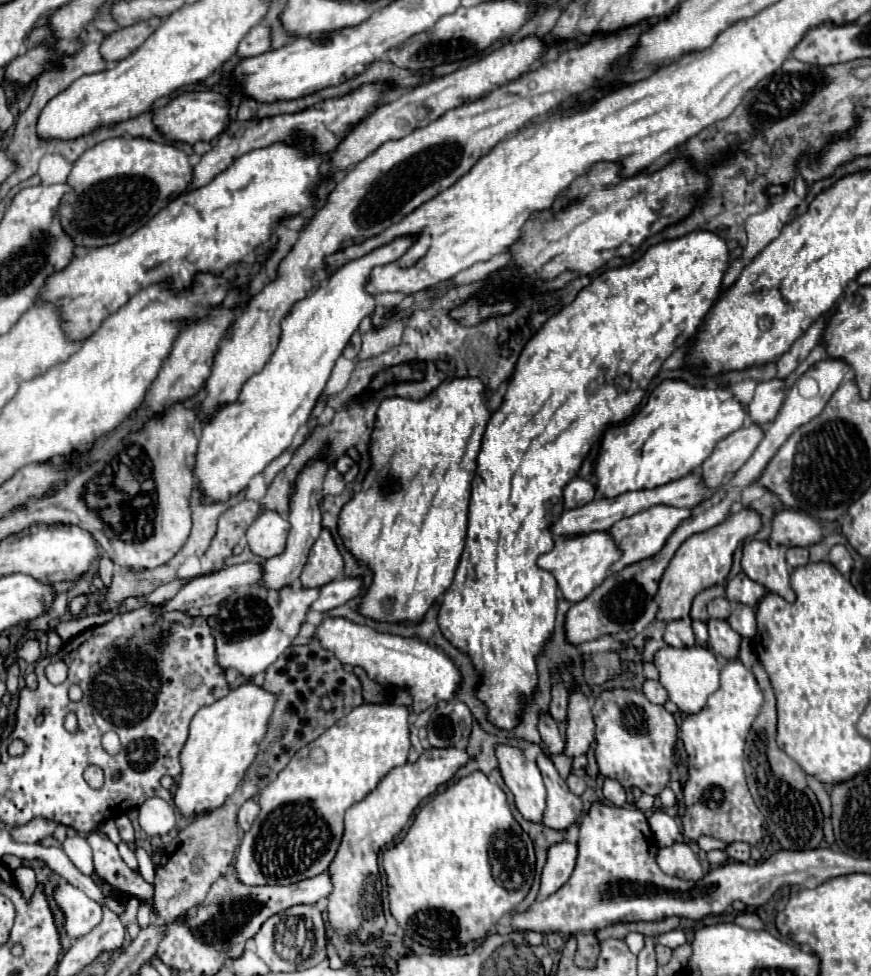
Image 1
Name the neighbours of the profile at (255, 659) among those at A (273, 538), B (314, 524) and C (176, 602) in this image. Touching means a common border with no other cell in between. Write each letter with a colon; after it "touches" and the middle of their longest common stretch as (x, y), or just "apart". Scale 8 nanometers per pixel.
A: apart
B: touches (278, 589)
C: touches (229, 596)

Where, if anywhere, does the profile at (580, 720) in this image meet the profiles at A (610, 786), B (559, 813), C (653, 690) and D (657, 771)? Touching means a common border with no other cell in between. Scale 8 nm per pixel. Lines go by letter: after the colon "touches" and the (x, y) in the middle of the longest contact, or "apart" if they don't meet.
A: apart
B: touches (556, 769)
C: apart
D: touches (594, 724)

